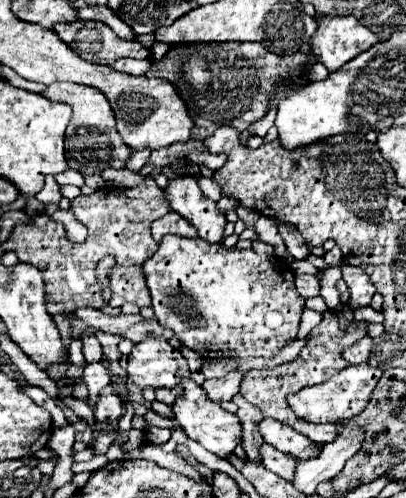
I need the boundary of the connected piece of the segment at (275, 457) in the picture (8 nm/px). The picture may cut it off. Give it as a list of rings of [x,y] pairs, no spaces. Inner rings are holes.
[[[265,444],[261,448],[261,458],[263,458],[263,466],[275,474],[279,474],[281,478],[293,482],[295,478],[295,468],[297,468],[297,460],[283,454],[283,452],[277,452],[273,446]]]

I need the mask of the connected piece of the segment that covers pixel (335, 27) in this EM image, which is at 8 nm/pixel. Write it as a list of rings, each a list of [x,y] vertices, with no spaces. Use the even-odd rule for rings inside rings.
[[[321,16],[319,28],[311,38],[311,50],[329,72],[335,72],[379,40],[355,16]]]

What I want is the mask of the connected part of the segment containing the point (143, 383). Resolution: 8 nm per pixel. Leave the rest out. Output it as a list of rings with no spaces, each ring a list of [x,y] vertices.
[[[165,338],[143,340],[129,354],[127,376],[139,390],[145,388],[175,388],[183,378],[189,378],[187,360]]]

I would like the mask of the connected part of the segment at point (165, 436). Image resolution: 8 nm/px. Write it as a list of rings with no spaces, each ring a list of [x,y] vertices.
[[[147,426],[143,432],[145,432],[145,440],[147,440],[149,444],[155,444],[155,446],[165,444],[165,442],[171,438],[171,432],[169,432],[169,430],[165,430],[165,428]]]

